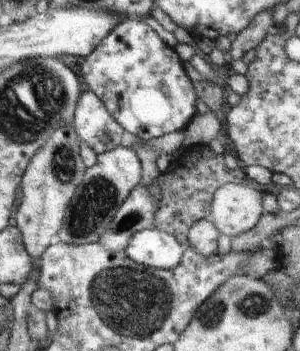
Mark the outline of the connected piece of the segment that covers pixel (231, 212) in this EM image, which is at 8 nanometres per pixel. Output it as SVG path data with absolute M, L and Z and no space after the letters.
M236 183L223 184L213 196L210 220L219 234L231 238L256 226L262 216L262 194L256 188Z

